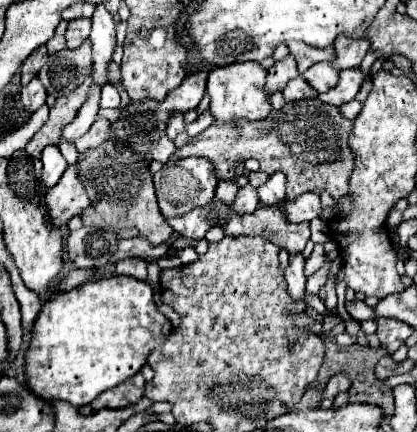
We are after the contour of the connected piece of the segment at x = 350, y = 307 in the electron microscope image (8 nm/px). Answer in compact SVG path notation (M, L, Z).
M362 300L346 302L346 310L348 310L348 314L350 314L354 320L358 320L358 322L362 322L362 320L376 320L374 308L366 306Z

